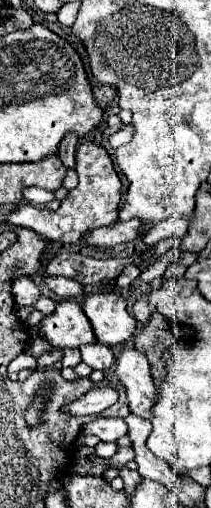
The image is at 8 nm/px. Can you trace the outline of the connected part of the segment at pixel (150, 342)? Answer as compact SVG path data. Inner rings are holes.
M151 313L149 321L139 329L135 335L135 349L141 351L151 365L151 377L153 381L161 383L163 379L163 351L175 343L181 343L181 339L175 339L175 329L163 319L159 313Z

